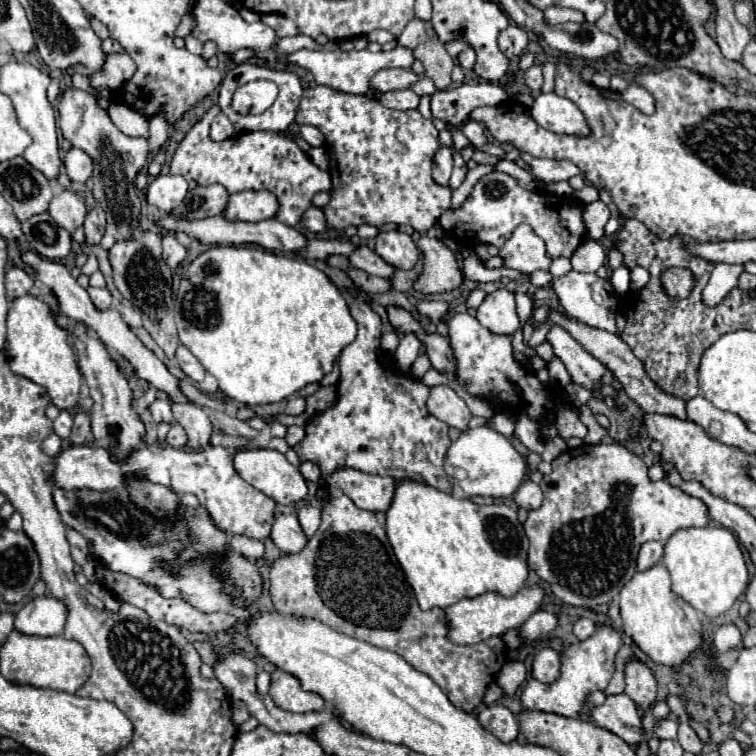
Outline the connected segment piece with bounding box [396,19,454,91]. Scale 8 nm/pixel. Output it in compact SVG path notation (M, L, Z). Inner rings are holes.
M412 19L396 41L398 45L410 49L414 57L424 63L424 69L426 69L424 73L434 81L436 89L442 91L452 85L450 73L454 67L454 59L446 53L444 43L438 41L430 23Z

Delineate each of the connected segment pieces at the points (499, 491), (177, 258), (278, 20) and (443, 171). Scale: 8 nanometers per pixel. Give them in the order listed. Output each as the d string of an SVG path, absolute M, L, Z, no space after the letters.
M490 427L466 429L448 449L444 469L454 485L460 485L468 497L482 495L482 497L512 497L516 489L522 485L526 475L526 461L524 457L510 445L510 441Z
M166 233L162 237L162 245L164 245L164 253L162 253L164 261L168 263L170 269L176 269L180 265L180 261L186 257L186 249L176 241L174 233Z
M268 13L268 15L262 15L262 21L266 25L270 25L278 37L290 37L290 35L298 35L298 27L294 25L294 21L290 21L288 17L282 17L278 13Z
M440 147L438 153L434 155L432 177L440 185L448 185L448 179L450 179L450 173L452 173L452 161L454 161L452 155L454 155L454 147Z

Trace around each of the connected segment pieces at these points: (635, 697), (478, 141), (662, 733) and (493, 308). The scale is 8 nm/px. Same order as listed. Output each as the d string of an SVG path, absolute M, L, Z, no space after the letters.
M630 661L626 665L626 691L624 693L644 711L656 703L656 679L646 663Z
M468 121L464 127L462 127L462 133L470 139L470 143L476 147L476 149L480 149L482 145L488 145L488 139L486 139L486 135L484 135L484 129L482 129L482 125L478 123L478 121Z
M660 719L654 725L654 735L658 739L676 739L678 733L678 723L674 719Z
M496 289L486 295L482 305L478 307L476 319L480 325L498 335L512 335L518 329L518 315L514 293L506 289Z

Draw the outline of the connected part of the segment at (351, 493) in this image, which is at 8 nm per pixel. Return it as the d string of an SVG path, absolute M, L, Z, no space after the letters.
M338 469L328 483L332 489L348 495L356 507L382 513L390 507L390 501L394 499L394 485L398 485L392 477L370 475L356 469Z

